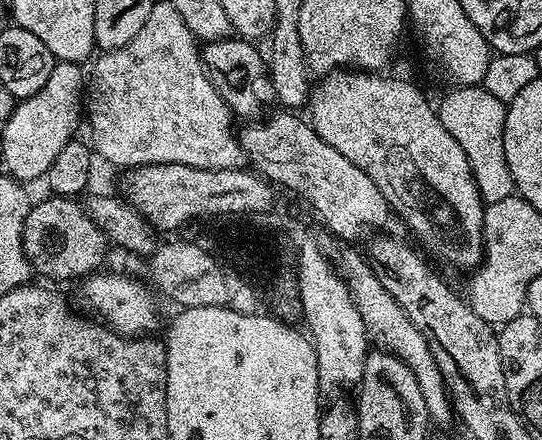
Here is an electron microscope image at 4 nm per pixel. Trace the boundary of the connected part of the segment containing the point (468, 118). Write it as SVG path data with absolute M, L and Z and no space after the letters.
M453 88L436 107L443 128L459 142L473 169L473 179L481 193L482 202L488 204L503 200L515 193L513 177L507 168L503 152L506 103L501 102L484 88Z

